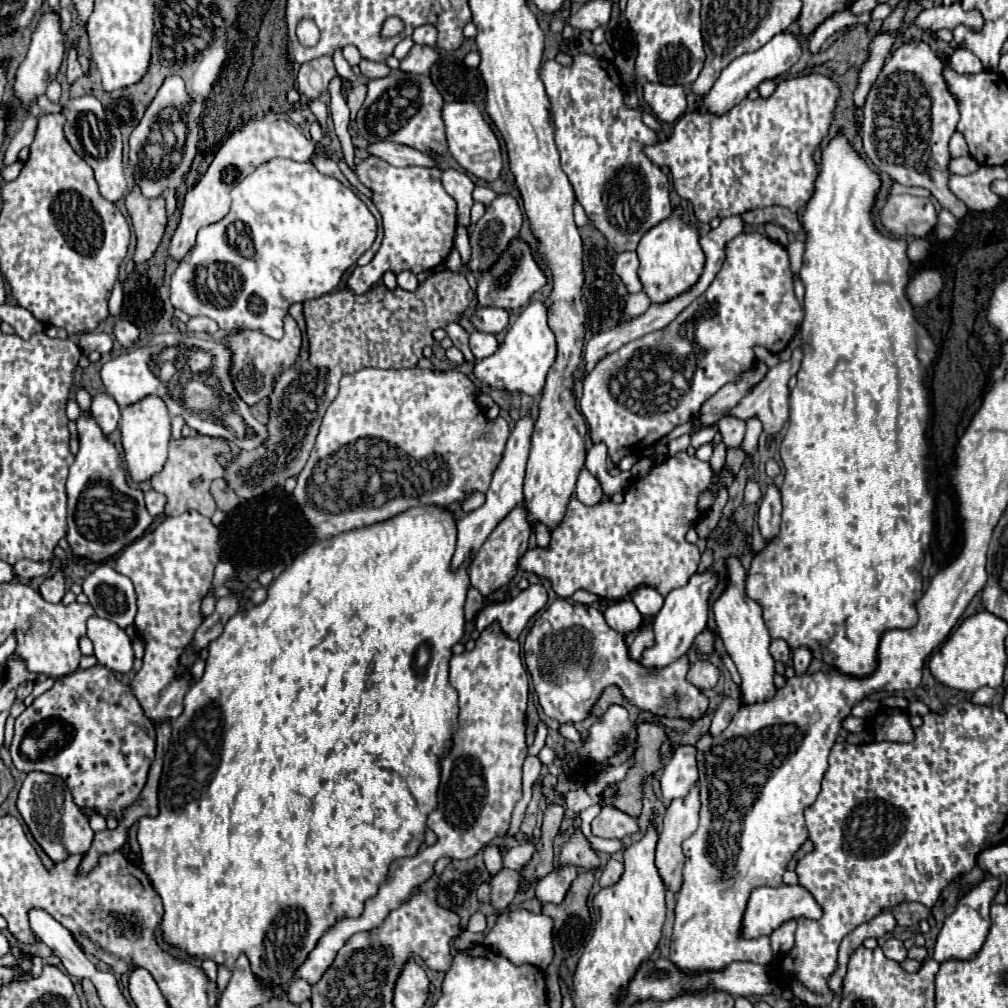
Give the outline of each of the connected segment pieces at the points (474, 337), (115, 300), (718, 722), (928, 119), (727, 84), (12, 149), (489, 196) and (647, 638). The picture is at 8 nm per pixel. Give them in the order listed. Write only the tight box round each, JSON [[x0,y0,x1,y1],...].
[[469,331,499,359],[109,283,123,317],[709,697,741,735],[863,41,967,219],[699,33,801,115],[3,116,39,165],[473,185,497,205],[629,619,655,659]]

